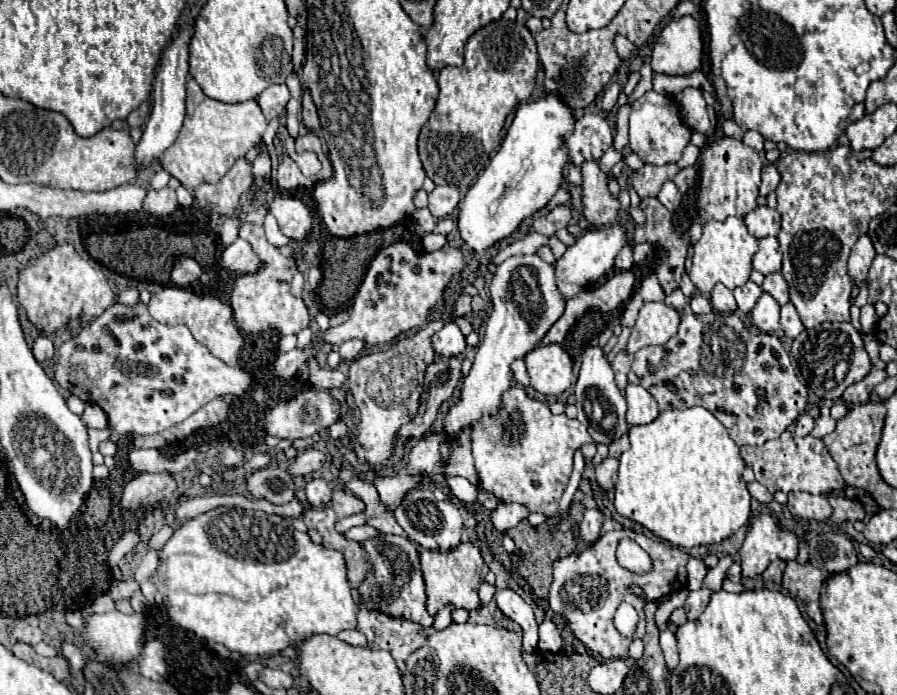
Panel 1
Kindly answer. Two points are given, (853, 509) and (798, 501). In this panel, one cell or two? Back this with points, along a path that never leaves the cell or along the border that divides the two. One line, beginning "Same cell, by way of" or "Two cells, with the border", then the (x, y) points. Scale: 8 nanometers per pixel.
Two cells, with the border (829, 497), (828, 501), (830, 502), (831, 508), (833, 508), (833, 513), (829, 518), (829, 522)

